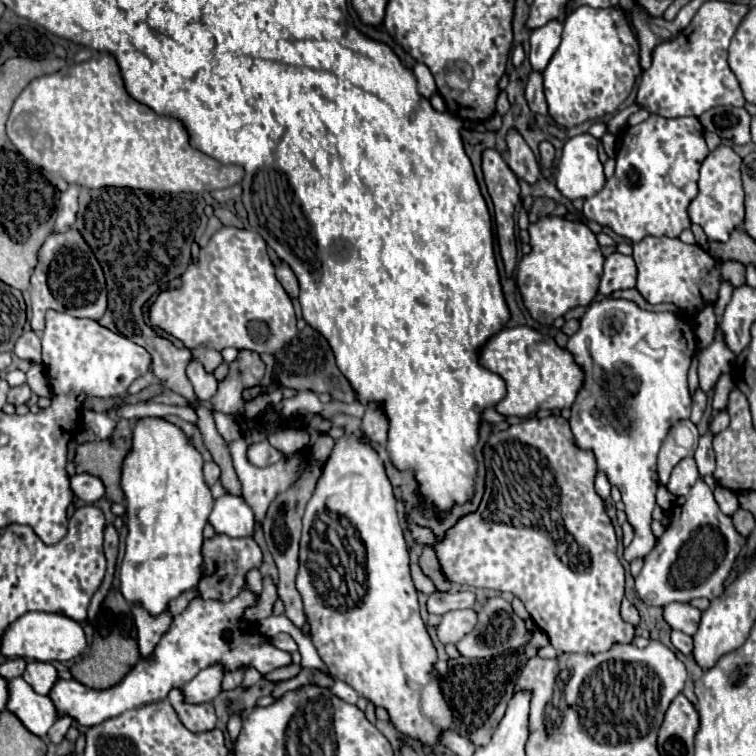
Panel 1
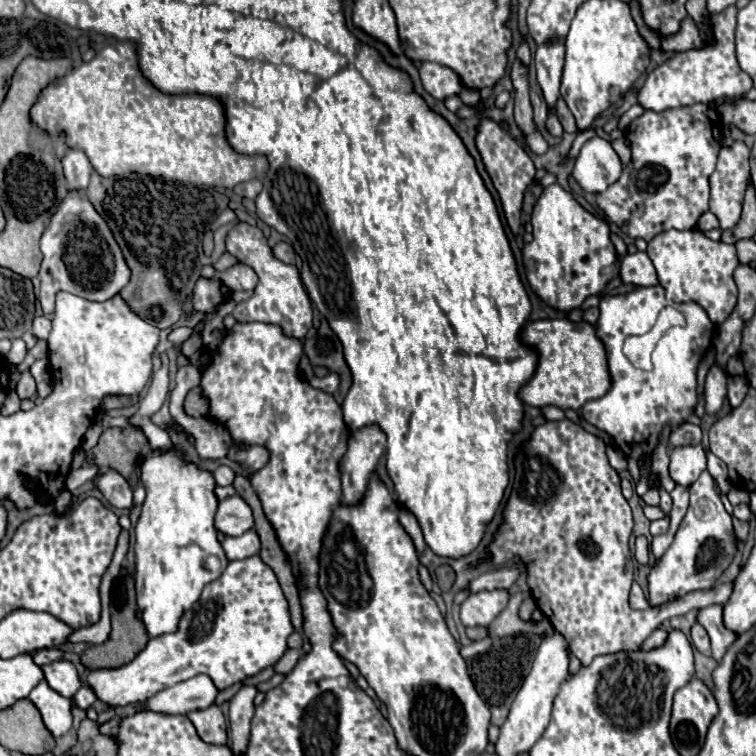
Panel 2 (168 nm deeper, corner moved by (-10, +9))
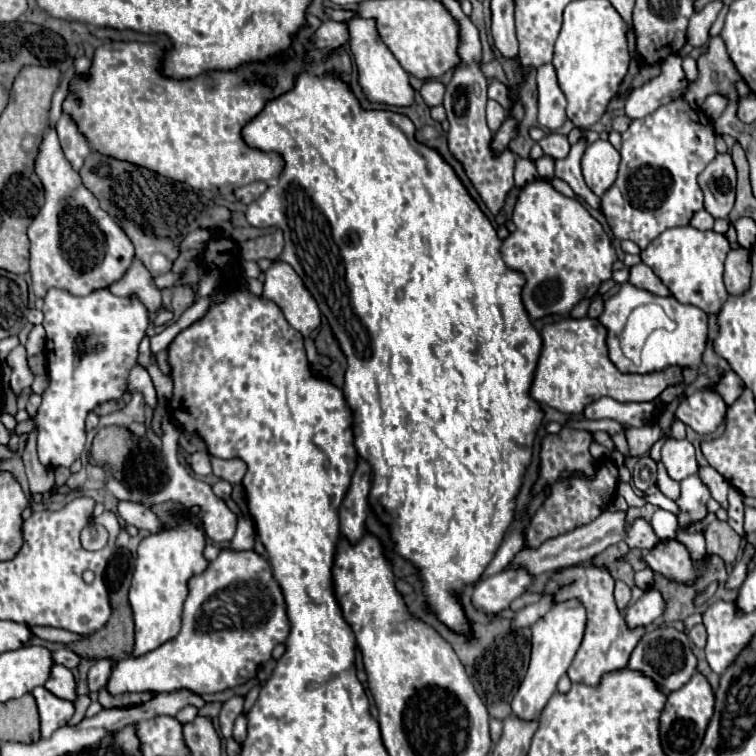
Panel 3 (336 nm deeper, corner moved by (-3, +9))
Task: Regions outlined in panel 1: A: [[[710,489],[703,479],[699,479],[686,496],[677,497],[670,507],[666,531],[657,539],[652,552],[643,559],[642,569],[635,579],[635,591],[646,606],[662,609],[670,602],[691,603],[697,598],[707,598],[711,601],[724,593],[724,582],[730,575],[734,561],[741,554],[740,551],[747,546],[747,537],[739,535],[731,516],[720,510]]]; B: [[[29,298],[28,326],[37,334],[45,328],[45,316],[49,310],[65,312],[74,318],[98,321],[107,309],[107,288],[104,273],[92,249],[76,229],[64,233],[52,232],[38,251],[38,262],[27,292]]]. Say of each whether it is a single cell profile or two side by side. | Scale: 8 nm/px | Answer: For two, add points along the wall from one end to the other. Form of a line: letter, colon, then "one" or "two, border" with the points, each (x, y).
A: one
B: one

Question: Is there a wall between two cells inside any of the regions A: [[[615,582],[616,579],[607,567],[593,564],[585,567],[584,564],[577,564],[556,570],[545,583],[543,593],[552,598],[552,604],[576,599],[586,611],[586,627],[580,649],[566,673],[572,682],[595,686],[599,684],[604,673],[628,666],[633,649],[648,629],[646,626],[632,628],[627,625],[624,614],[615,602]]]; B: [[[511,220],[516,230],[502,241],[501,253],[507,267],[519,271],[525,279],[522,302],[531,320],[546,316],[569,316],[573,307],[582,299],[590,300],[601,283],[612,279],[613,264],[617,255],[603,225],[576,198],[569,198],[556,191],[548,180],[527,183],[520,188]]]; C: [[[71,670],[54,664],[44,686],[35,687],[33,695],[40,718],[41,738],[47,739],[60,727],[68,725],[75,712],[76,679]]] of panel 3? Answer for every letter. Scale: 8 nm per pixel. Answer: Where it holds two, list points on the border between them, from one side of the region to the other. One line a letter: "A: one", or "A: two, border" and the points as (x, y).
A: one
B: one
C: two, border (44, 685), (60, 698), (73, 702)

